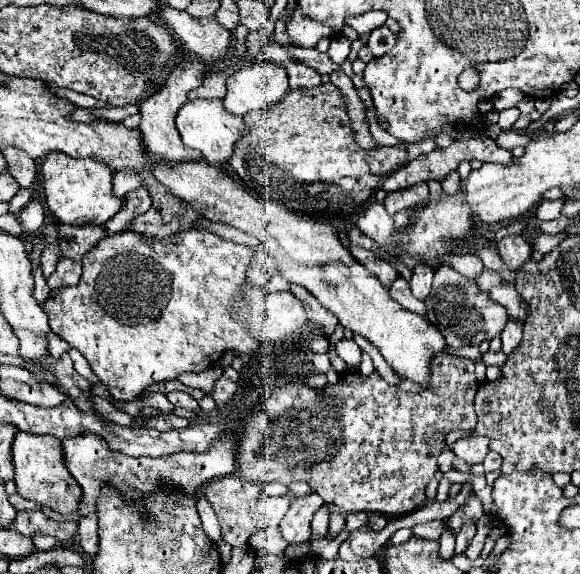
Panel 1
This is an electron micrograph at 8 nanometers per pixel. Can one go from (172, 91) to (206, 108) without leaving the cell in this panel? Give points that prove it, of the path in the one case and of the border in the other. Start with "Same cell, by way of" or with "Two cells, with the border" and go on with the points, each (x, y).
Two cells, with the border (188, 100), (179, 109), (175, 125), (183, 143), (187, 147), (201, 153), (203, 160)

